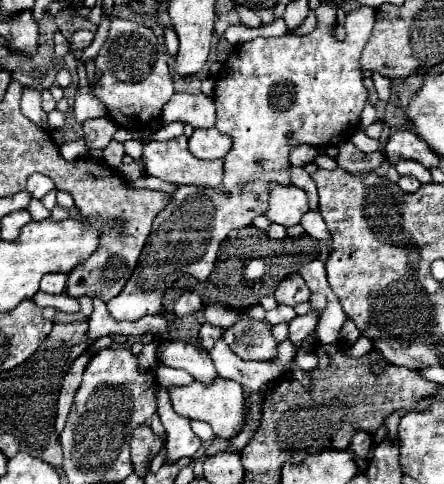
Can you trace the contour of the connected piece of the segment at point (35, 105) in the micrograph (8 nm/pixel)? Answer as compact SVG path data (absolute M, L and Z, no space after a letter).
M24 88L22 100L20 100L20 108L22 108L22 114L28 116L34 124L38 124L42 128L48 128L46 112L40 106L40 92L36 88Z

